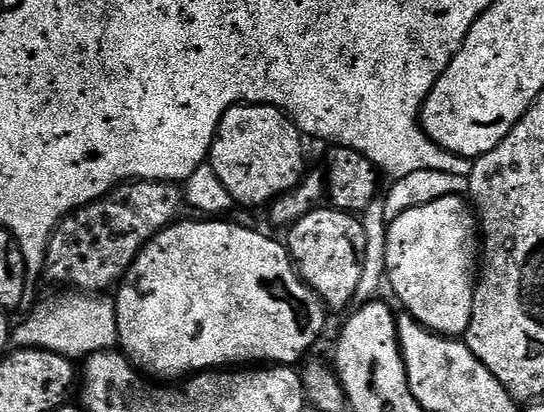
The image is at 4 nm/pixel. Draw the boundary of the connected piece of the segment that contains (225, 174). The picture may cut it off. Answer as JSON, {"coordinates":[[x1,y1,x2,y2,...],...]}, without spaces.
{"coordinates":[[267,103,239,105,228,109,219,121,218,134,210,147,208,166,216,173,216,177,220,177,235,204,243,203,246,207,258,207,261,203,269,205,302,182,307,170,306,159,302,156,302,142,302,132,280,109,269,107]]}

